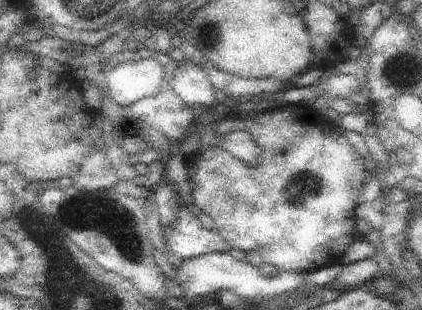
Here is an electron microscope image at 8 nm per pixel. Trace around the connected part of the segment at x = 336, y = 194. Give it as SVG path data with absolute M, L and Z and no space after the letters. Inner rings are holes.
M282 103L277 108L265 109L260 113L253 113L251 116L240 117L237 113L230 112L226 117L219 118L214 126L215 134L218 137L231 131L239 131L240 129L252 132L255 140L263 148L262 159L255 168L247 166L239 158L219 146L209 147L199 151L196 149L197 144L191 143L191 146L188 148L188 155L185 156L185 166L187 167L188 178L192 184L192 195L195 206L202 213L209 215L213 219L217 227L216 231L232 247L239 248L239 250L243 250L246 254L255 251L259 252L264 259L264 264L273 271L313 272L329 266L329 264L335 265L335 262L344 256L349 245L354 241L355 236L357 236L355 233L355 230L357 230L355 221L360 203L358 203L356 198L361 197L363 185L369 180L368 171L365 170L365 166L363 165L364 157L355 149L349 139L343 135L343 132L337 132L334 125L325 118L324 114L314 110L313 107L305 103Z

